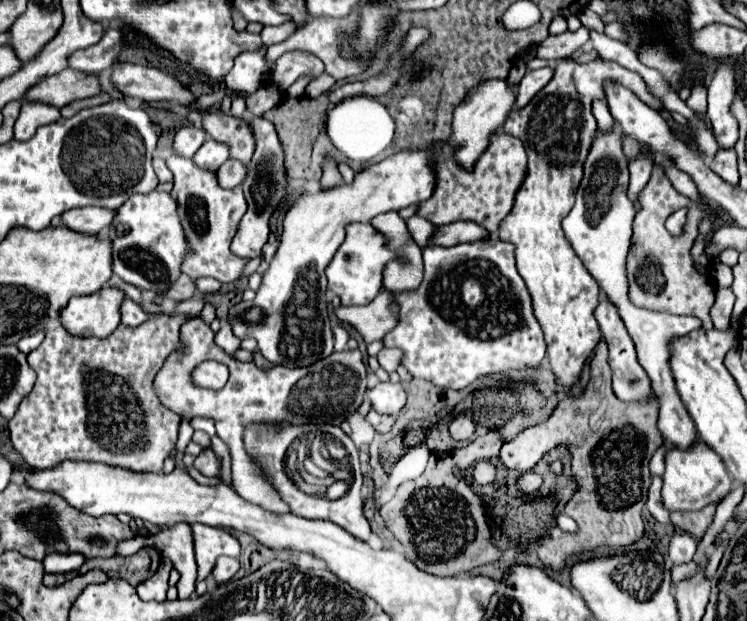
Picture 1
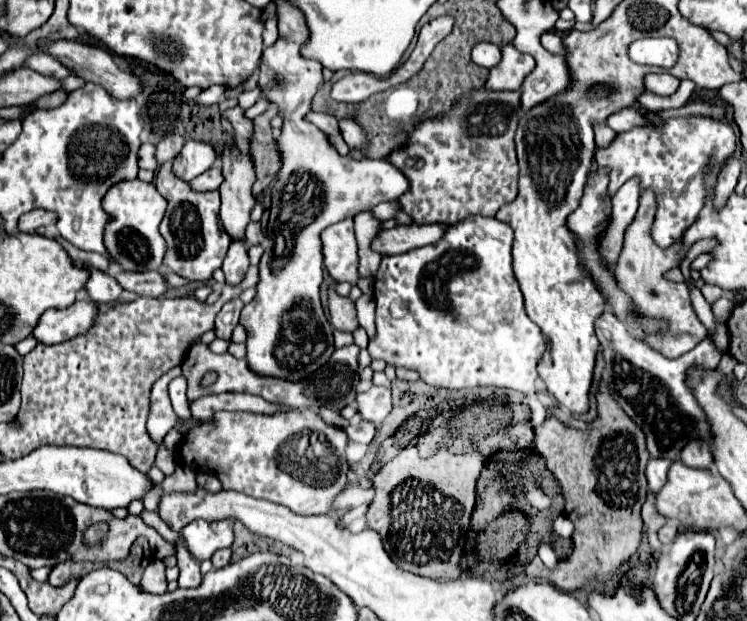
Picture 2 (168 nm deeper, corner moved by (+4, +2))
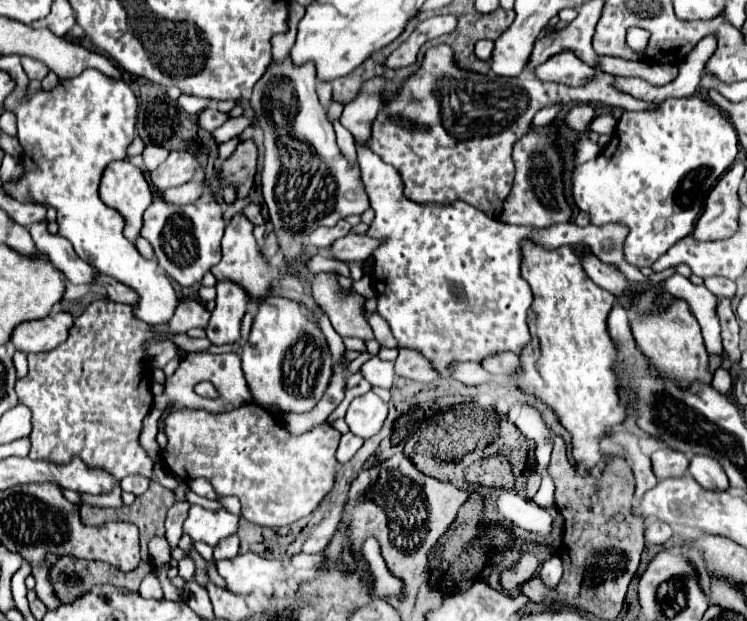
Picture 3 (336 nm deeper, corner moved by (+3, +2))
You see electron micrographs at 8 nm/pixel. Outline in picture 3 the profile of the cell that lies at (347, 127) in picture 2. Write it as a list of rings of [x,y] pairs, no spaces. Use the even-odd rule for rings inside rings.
[[[373,78],[365,82],[363,92],[357,100],[345,104],[341,114],[341,124],[353,134],[357,148],[357,162],[361,166],[361,178],[375,210],[375,220],[369,228],[369,236],[385,238],[385,246],[377,248],[375,254],[375,292],[377,292],[377,312],[387,320],[397,346],[417,350],[423,354],[441,376],[449,376],[453,364],[459,362],[483,362],[489,356],[503,352],[513,352],[521,356],[523,348],[531,342],[527,328],[527,310],[531,306],[533,294],[529,284],[521,278],[521,240],[529,238],[541,242],[545,248],[559,246],[585,246],[601,262],[619,268],[631,284],[655,288],[673,298],[683,298],[697,322],[701,324],[707,350],[723,352],[721,326],[719,326],[719,298],[705,286],[695,286],[689,278],[679,274],[665,282],[649,282],[637,266],[625,260],[623,244],[629,234],[627,226],[621,222],[579,228],[575,222],[557,224],[545,230],[533,230],[527,226],[505,224],[497,218],[485,216],[481,210],[465,204],[453,202],[449,206],[421,206],[403,196],[401,176],[393,166],[385,164],[369,146],[371,128],[381,112],[383,104],[379,100],[379,90],[385,80]]]

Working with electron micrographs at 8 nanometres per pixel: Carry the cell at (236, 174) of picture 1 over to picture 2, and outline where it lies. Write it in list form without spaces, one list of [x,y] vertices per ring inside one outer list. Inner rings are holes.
[[[214,166],[212,170],[200,174],[200,178],[194,178],[192,182],[188,182],[188,186],[196,192],[210,192],[210,190],[218,190],[222,180],[224,180],[222,170],[218,166]]]

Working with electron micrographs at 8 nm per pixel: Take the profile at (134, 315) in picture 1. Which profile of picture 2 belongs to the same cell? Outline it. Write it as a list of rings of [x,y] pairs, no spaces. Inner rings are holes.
[[[82,264],[90,276],[88,276],[88,282],[86,282],[86,292],[90,296],[90,300],[98,302],[98,304],[112,304],[120,298],[120,284],[108,274],[108,272],[102,272],[94,266],[88,266],[88,264]]]

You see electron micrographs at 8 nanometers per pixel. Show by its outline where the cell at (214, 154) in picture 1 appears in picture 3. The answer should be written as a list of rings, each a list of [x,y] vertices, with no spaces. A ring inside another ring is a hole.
[[[173,150],[169,158],[157,170],[151,172],[151,182],[159,190],[167,190],[167,188],[189,182],[195,176],[197,168],[199,168],[199,160],[193,152]]]

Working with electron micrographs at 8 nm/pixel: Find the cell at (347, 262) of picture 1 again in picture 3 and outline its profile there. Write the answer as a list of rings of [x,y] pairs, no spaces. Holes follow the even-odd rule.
[[[341,220],[341,222],[337,222],[337,226],[333,226],[333,228],[325,228],[325,226],[323,226],[323,228],[317,228],[317,230],[309,236],[309,242],[311,242],[313,246],[317,246],[317,248],[327,248],[327,246],[331,246],[335,240],[347,236],[349,232],[351,232],[349,222]]]

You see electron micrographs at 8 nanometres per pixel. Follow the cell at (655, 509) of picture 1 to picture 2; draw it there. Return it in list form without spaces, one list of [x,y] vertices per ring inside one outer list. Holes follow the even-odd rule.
[[[652,458],[648,462],[646,478],[648,478],[648,486],[650,486],[652,492],[658,492],[664,486],[670,464],[672,464],[672,460],[668,460],[668,458]]]

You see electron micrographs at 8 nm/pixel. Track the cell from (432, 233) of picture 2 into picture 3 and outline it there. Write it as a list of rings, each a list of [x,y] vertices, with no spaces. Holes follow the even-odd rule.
[[[347,234],[345,238],[339,238],[329,250],[331,256],[343,262],[357,262],[363,264],[365,260],[373,258],[375,250],[383,244],[381,238],[371,238],[367,234]]]

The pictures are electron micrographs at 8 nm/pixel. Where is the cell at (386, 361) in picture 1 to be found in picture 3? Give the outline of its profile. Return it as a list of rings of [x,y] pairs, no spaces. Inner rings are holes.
[[[373,356],[369,362],[365,362],[361,366],[361,372],[365,376],[365,380],[373,386],[383,386],[383,388],[391,388],[395,372],[393,372],[393,362],[383,362],[377,356]]]

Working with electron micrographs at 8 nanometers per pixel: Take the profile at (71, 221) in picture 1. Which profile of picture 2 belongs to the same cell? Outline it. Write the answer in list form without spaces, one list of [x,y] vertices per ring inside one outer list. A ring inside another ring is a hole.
[[[30,210],[28,214],[22,214],[20,216],[20,222],[18,222],[18,230],[20,232],[34,232],[38,230],[40,226],[50,226],[50,224],[56,224],[56,214],[48,212],[48,210]]]

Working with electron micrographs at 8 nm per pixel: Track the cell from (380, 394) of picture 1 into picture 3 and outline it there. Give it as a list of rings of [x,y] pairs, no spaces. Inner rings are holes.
[[[367,392],[363,396],[357,396],[345,416],[345,422],[349,424],[349,430],[363,440],[377,434],[387,418],[387,402],[383,402],[375,392]]]

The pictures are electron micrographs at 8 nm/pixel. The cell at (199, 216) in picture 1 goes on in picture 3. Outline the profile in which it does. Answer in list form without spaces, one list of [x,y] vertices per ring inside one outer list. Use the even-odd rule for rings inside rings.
[[[209,192],[205,198],[199,198],[187,206],[167,204],[157,198],[143,214],[145,226],[141,236],[147,238],[155,250],[155,258],[159,266],[177,280],[181,286],[193,286],[203,280],[203,276],[221,260],[221,234],[225,230],[223,220],[223,206],[217,198]]]

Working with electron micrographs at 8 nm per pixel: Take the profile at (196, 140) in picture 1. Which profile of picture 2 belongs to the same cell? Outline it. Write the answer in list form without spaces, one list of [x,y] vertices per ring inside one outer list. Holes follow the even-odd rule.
[[[168,136],[164,140],[160,140],[160,144],[156,146],[156,160],[158,164],[164,164],[168,160],[172,160],[184,146],[184,138],[182,136]]]

